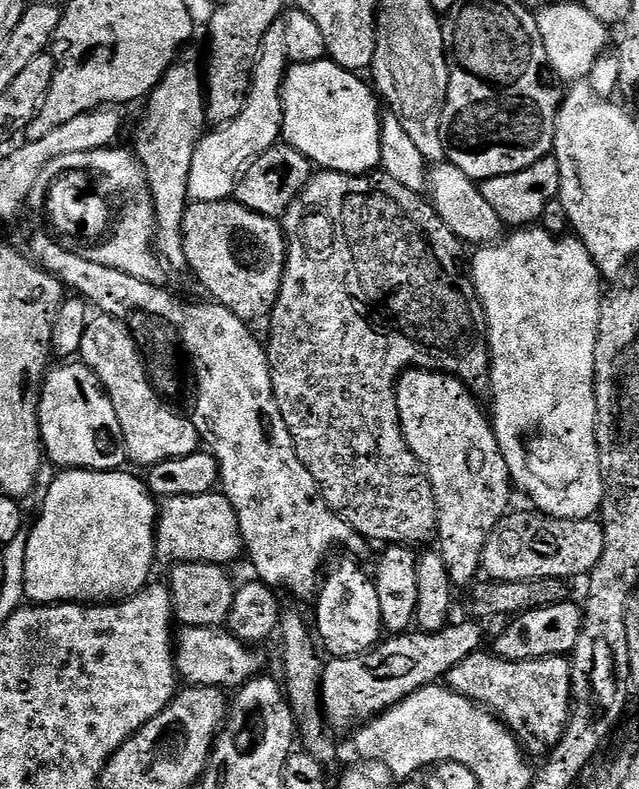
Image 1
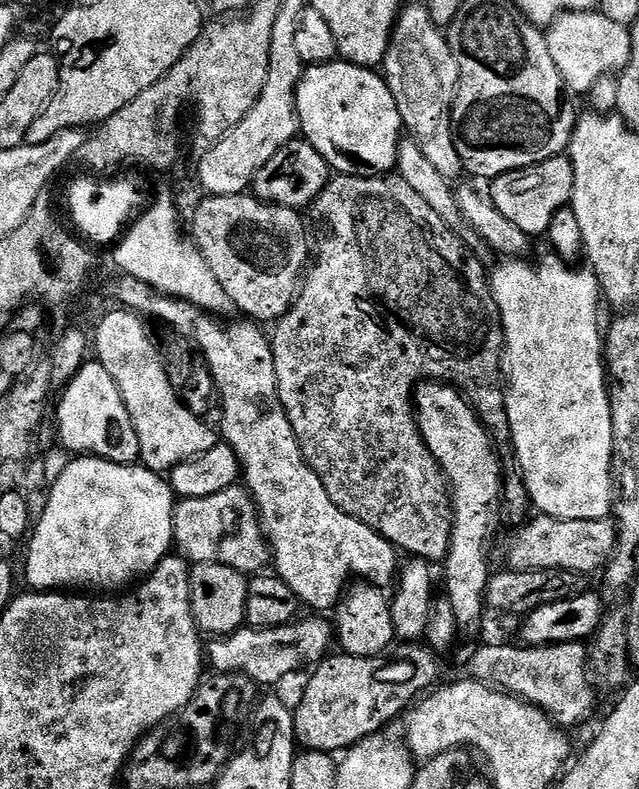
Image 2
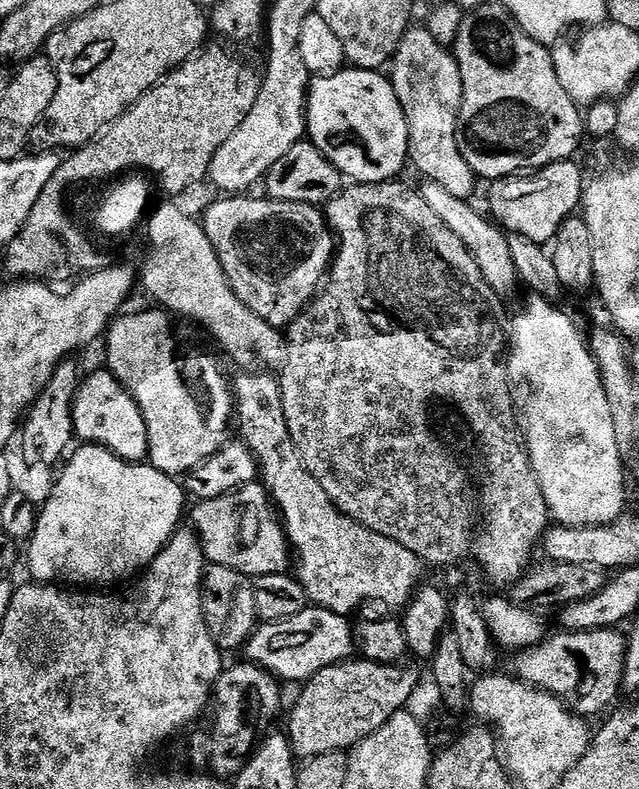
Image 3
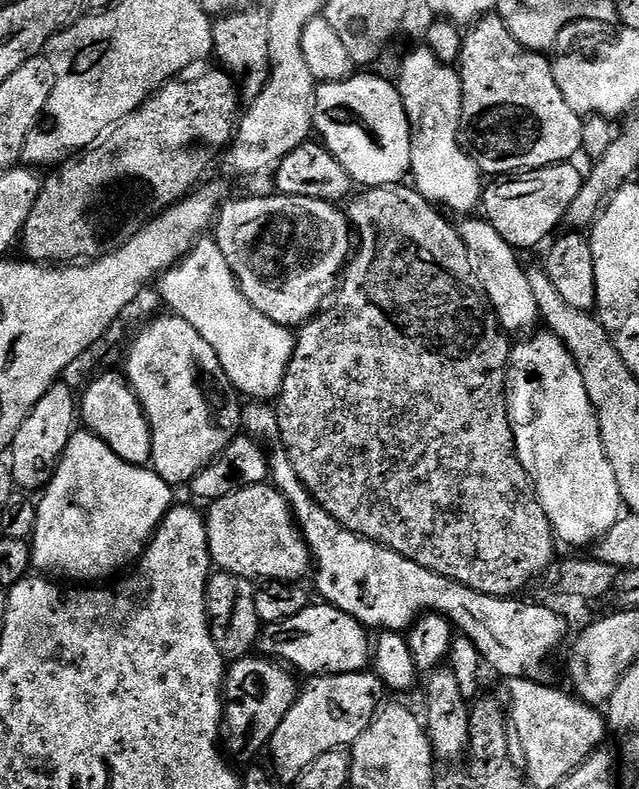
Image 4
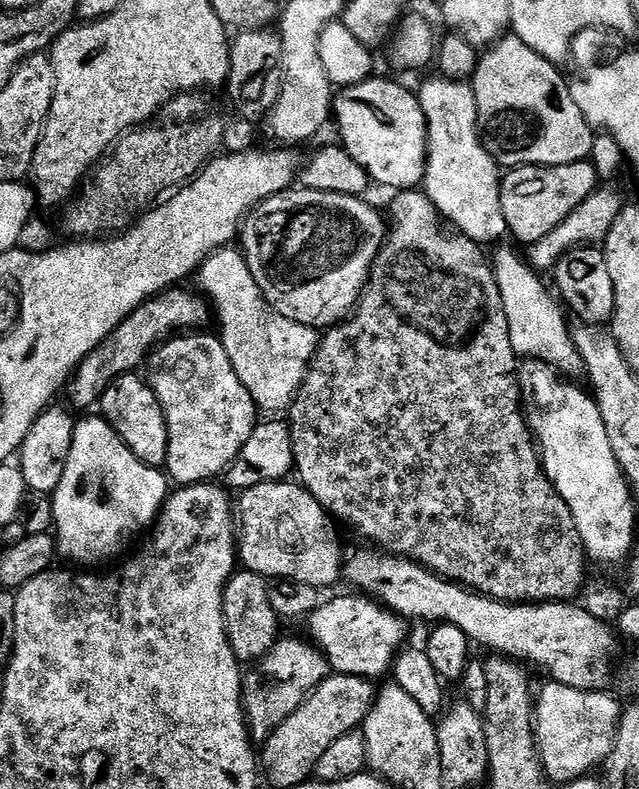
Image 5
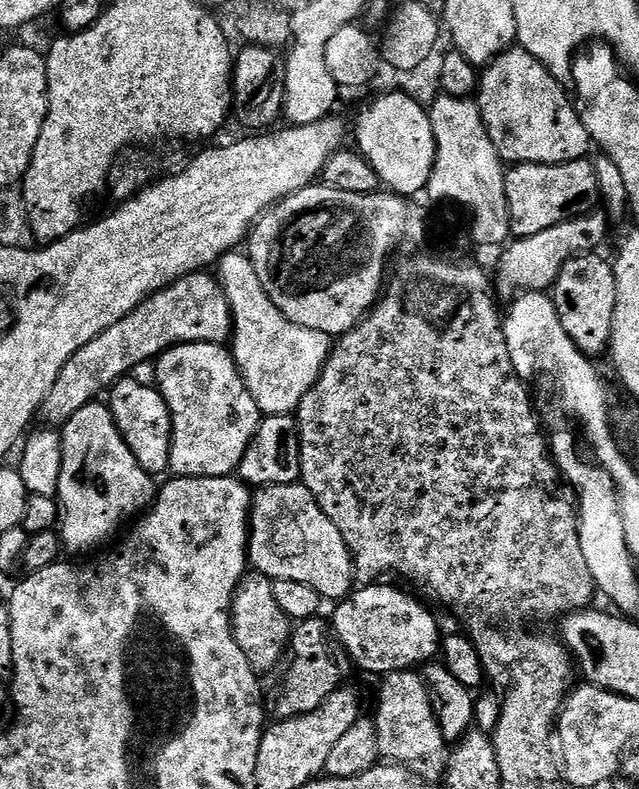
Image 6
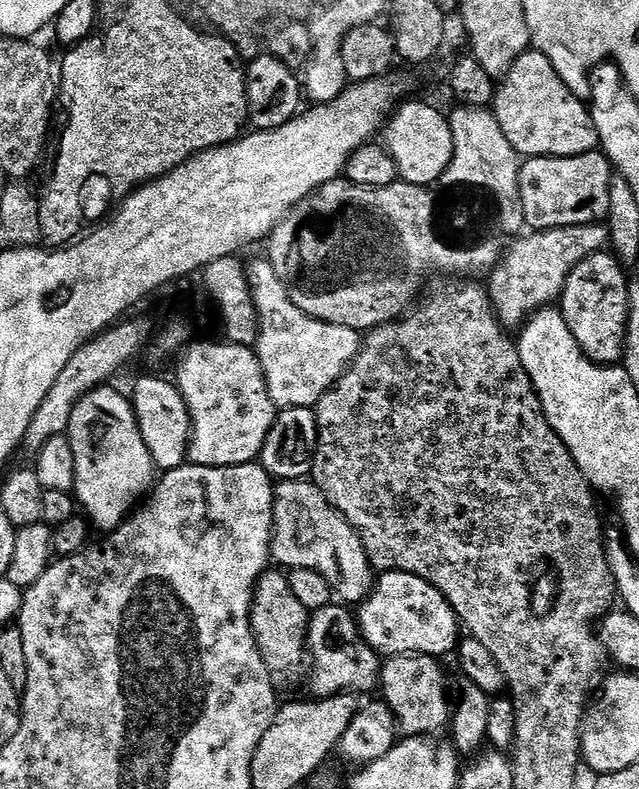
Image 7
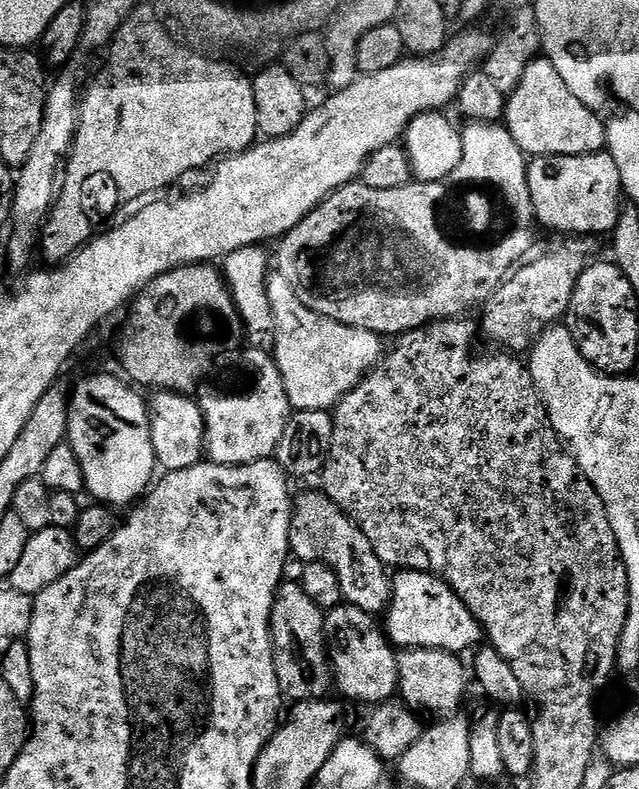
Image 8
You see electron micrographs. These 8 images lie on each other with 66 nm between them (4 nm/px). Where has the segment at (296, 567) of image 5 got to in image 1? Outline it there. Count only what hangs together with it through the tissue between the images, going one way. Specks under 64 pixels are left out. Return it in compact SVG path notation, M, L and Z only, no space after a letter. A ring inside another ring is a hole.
M213 490L206 494L197 496L175 496L164 500L159 505L156 518L156 559L162 565L189 564L219 564L221 566L232 566L241 559L244 552L244 539L238 526L238 514L234 506L224 497L223 491Z

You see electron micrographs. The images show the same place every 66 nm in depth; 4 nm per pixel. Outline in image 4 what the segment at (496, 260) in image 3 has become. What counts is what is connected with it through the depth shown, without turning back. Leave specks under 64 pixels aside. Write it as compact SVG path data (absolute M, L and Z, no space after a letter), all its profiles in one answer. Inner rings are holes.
M464 218L461 219L464 221L459 221L460 236L468 243L469 251L478 257L479 263L486 273L488 293L492 298L492 304L496 307L501 323L512 334L524 331L527 333L529 330L535 329L537 327L535 324L541 323L542 317L538 298L534 298L534 286L528 277L529 269L520 265L519 254L521 255L521 253L509 240L502 238L502 234L498 234L498 230L494 230L494 226L489 224L487 219L472 219L476 218Z

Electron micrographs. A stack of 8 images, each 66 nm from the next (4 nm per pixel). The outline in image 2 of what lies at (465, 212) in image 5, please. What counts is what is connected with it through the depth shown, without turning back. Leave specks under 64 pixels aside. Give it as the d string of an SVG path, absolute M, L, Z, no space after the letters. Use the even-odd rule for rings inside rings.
M423 3L400 9L400 17L392 31L388 52L384 55L382 75L394 102L398 106L403 131L419 144L430 163L442 175L455 178L461 175L458 150L454 150L450 113L458 86L458 66L448 45L448 37L428 17Z

